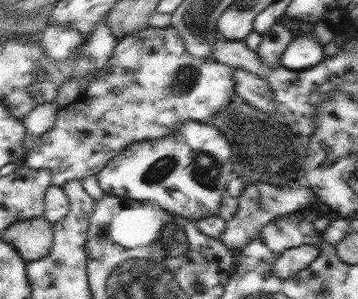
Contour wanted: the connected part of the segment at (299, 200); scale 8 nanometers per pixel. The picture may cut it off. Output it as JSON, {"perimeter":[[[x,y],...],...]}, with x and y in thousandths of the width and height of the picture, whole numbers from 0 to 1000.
{"perimeter":[[[846,595],[813,605],[804,619],[760,619],[737,609],[690,619],[673,652],[662,659],[665,702],[654,726],[631,742],[631,769],[626,769],[612,803],[640,829],[662,836],[693,819],[709,793],[726,786],[743,749],[872,686],[888,666],[888,656],[872,642]]]}

